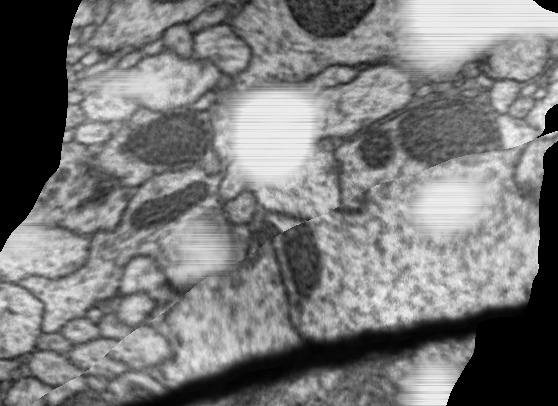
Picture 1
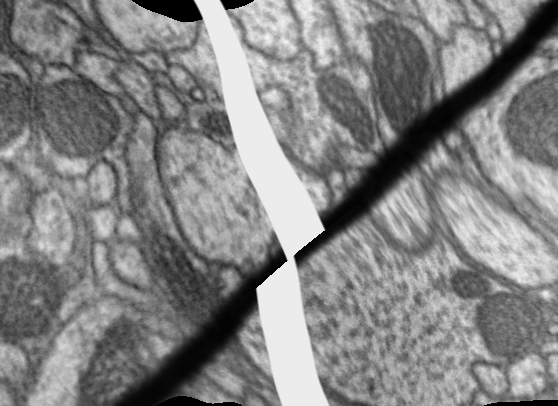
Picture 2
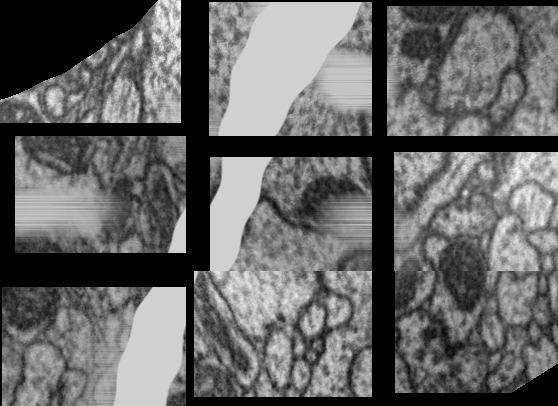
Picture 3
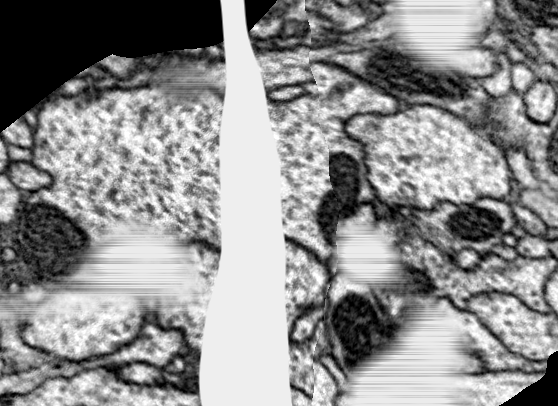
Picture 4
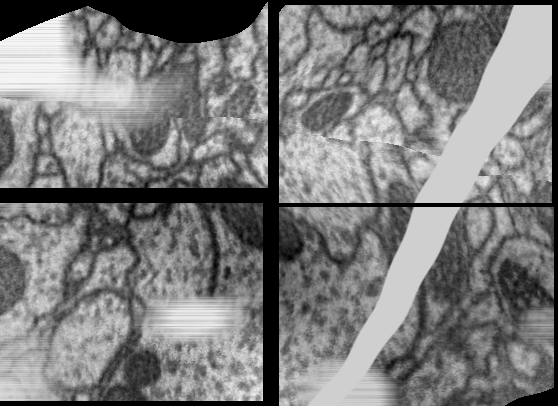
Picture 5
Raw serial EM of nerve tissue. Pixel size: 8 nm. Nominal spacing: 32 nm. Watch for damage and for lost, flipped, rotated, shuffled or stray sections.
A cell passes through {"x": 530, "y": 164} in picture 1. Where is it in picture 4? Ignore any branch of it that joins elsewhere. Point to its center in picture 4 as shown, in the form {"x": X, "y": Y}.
{"x": 24, "y": 176}

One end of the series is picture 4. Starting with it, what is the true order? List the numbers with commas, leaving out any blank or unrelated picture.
4, 5, 2, 3, 1

